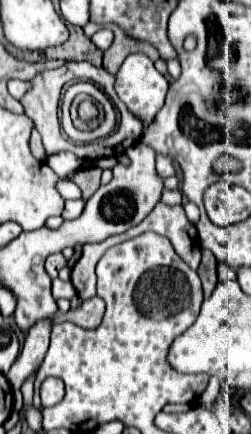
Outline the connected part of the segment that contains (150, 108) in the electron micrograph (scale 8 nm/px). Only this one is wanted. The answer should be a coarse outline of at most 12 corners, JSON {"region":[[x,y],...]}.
{"region":[[143,53],[117,71],[117,95],[145,123],[163,107],[167,79]]}

